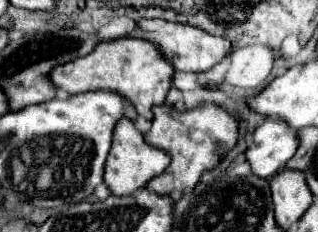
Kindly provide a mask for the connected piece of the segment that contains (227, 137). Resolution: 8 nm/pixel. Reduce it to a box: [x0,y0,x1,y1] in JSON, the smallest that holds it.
[144,103,238,195]

